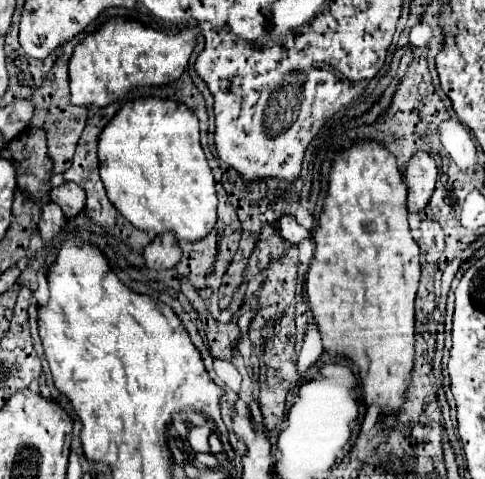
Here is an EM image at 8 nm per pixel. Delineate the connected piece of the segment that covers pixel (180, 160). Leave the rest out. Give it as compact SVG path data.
M154 95L132 97L98 135L98 163L108 199L134 227L154 233L174 231L178 241L202 239L214 227L218 207L214 175L200 145L198 117L184 103Z

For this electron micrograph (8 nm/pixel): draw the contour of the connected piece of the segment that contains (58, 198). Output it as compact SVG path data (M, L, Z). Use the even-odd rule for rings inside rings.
M62 183L60 187L52 189L50 199L62 207L66 219L76 217L86 205L86 193L76 183Z

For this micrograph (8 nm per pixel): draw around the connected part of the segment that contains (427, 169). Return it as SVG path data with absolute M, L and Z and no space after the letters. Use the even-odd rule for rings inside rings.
M416 151L404 169L404 181L408 185L408 211L422 211L434 191L434 183L438 177L436 161L426 151Z

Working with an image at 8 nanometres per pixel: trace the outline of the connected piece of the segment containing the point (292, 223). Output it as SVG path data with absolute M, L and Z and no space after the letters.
M282 215L278 223L280 223L280 237L294 243L294 245L298 245L310 237L310 233L292 215Z

